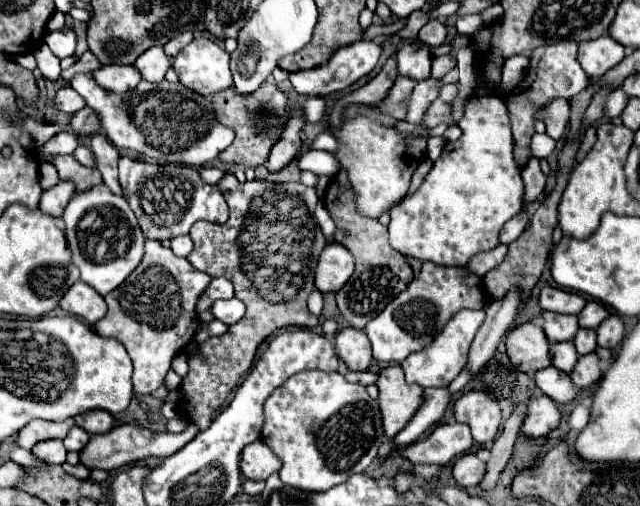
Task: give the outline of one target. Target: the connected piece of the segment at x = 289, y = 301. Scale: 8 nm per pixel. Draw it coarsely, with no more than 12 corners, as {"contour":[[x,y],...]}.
{"contour":[[225,173],[187,259],[247,305],[179,387],[207,429],[259,345],[307,309],[327,243],[315,187]]}

